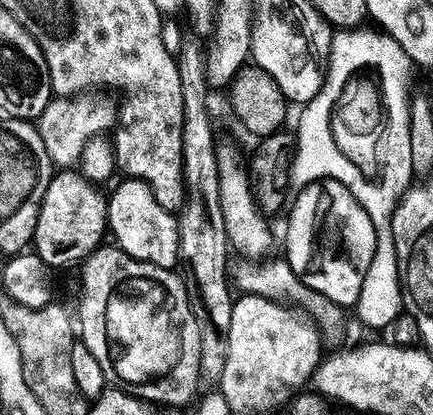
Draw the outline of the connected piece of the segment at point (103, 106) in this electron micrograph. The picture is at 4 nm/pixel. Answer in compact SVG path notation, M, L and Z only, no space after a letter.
M82 93L79 95L62 95L50 99L47 109L43 109L43 113L35 121L37 132L43 137L43 143L47 149L47 153L51 157L54 165L61 169L73 169L81 162L81 154L83 153L83 145L88 139L92 139L94 135L100 135L108 132L108 127L118 122L119 119L119 103L112 99L109 93Z

